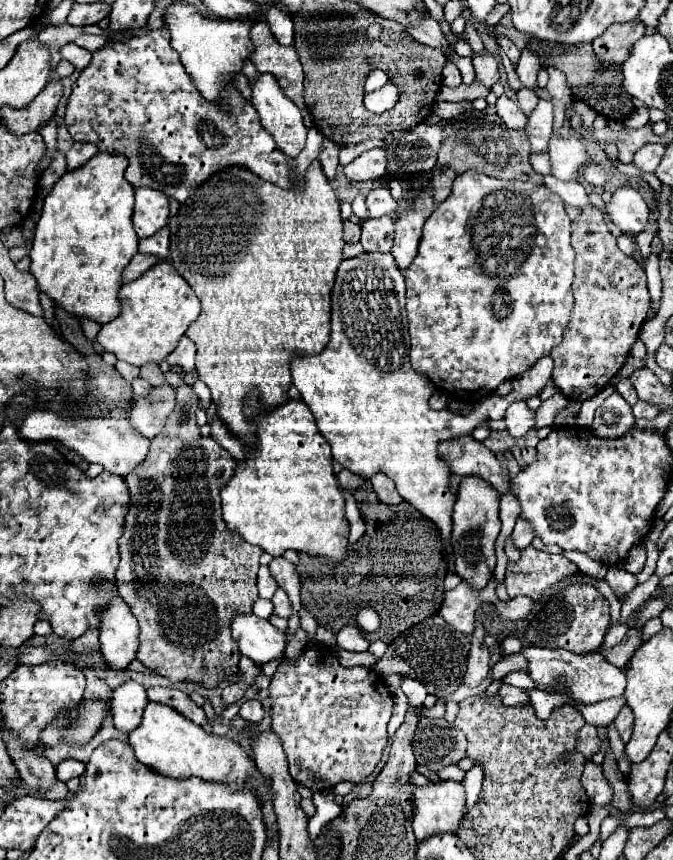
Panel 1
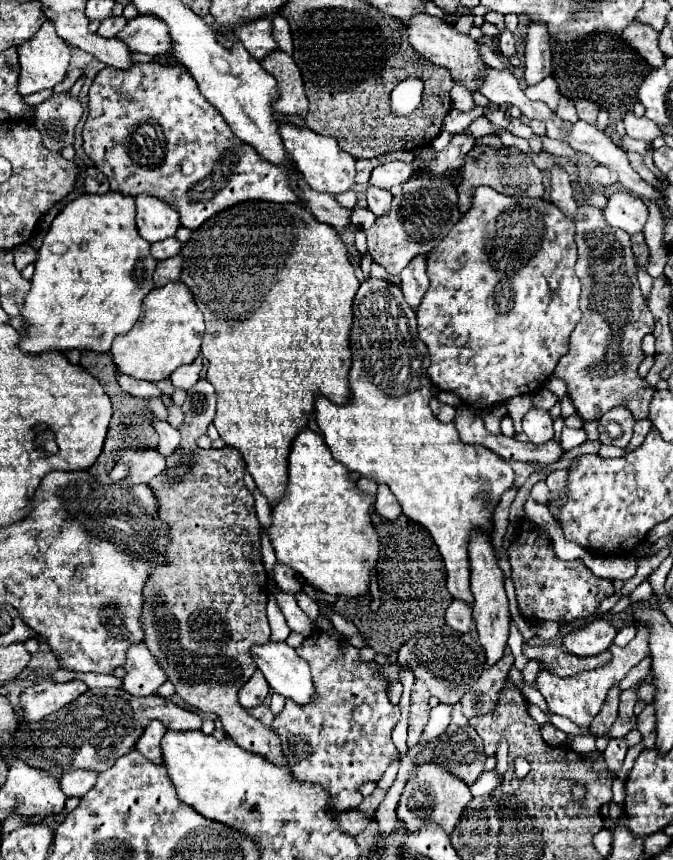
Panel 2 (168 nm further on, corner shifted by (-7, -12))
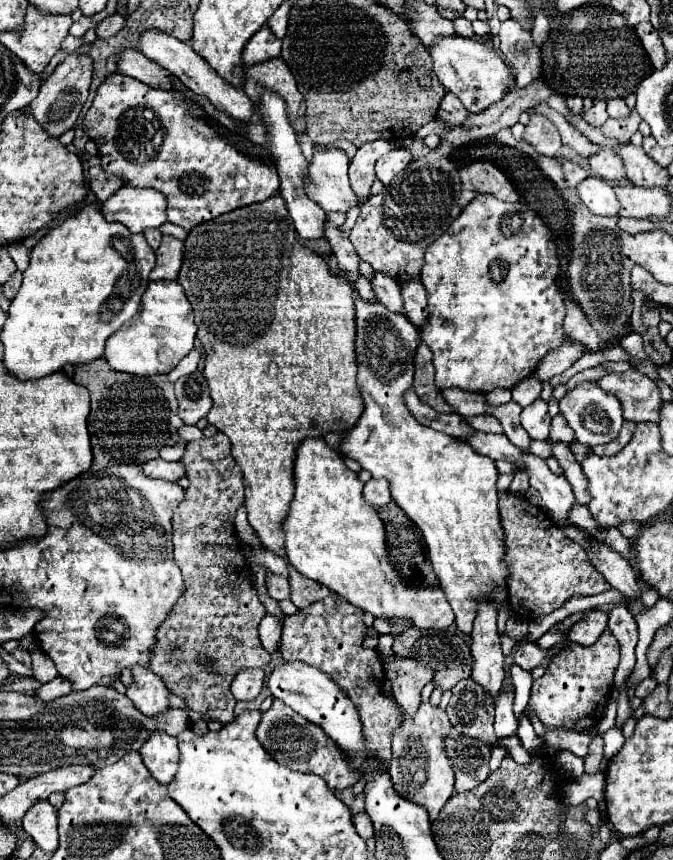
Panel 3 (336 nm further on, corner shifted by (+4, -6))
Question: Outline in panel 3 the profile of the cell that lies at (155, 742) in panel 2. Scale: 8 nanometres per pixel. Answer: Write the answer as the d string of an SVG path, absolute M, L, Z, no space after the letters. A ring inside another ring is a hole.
M153 732L151 738L147 738L147 742L141 746L139 754L143 756L143 762L149 768L149 772L161 784L169 784L173 780L179 762L177 738L165 732Z

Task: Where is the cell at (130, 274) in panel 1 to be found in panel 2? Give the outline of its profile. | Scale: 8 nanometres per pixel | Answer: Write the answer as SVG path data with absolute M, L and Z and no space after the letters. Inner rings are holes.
M176 254L164 262L158 262L158 268L154 272L154 284L166 286L168 282L178 282L182 272L182 254Z

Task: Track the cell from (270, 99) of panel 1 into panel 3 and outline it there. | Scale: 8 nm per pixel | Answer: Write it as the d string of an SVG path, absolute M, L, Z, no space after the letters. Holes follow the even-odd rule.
M315 146L313 158L307 164L305 194L325 212L347 212L347 208L357 202L347 178L347 168L349 158L343 150Z

